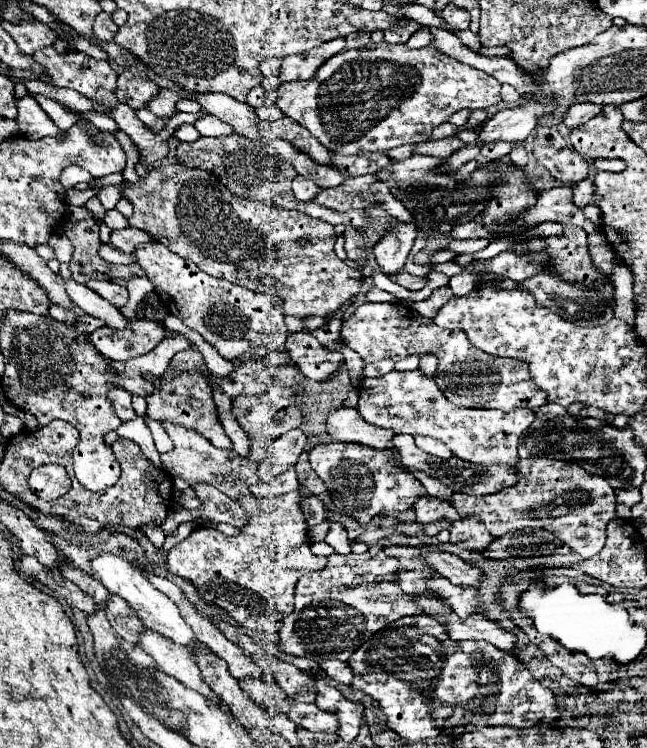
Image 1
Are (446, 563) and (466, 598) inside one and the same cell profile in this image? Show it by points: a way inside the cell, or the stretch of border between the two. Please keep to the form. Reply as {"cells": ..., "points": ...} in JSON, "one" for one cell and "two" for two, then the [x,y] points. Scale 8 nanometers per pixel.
{"cells":"two","points":[[439,575],[449,579],[449,581],[451,581],[453,585],[460,585],[464,588],[473,587],[473,589],[477,589]]}

